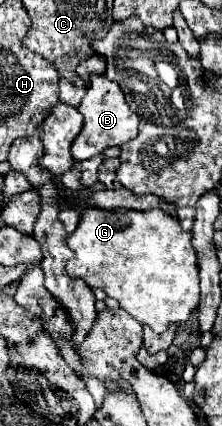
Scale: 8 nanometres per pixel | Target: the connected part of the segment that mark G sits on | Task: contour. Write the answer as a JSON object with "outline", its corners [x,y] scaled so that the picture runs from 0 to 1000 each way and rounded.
{"outline":[[[725,488],[626,493],[365,493],[365,521],[347,540],[302,559],[302,577],[329,587],[329,606],[302,634],[329,653],[365,653],[410,676],[455,676],[491,700],[518,700],[554,728],[572,728],[617,756],[680,765],[698,779],[743,779],[761,761],[833,756],[896,718],[896,620],[869,587],[869,549],[824,540],[806,516]]]}

